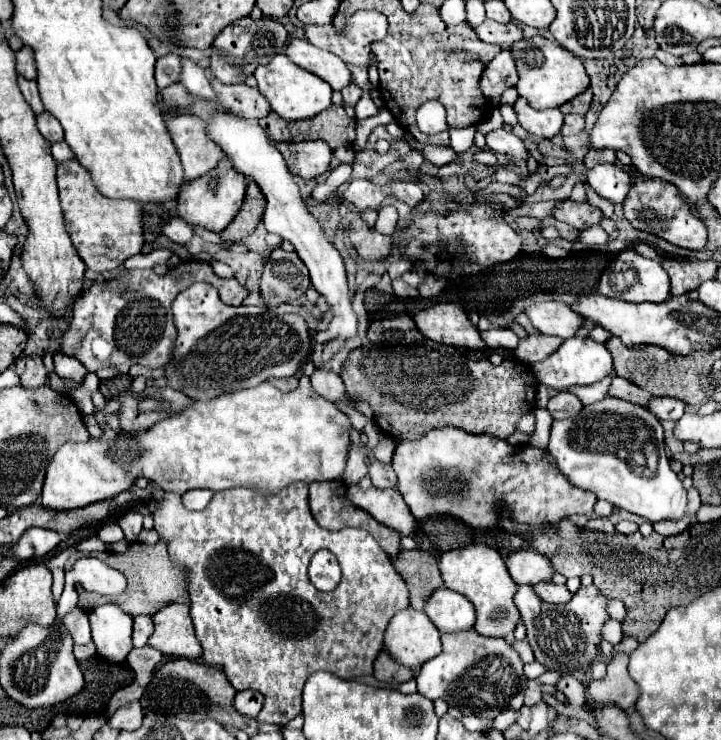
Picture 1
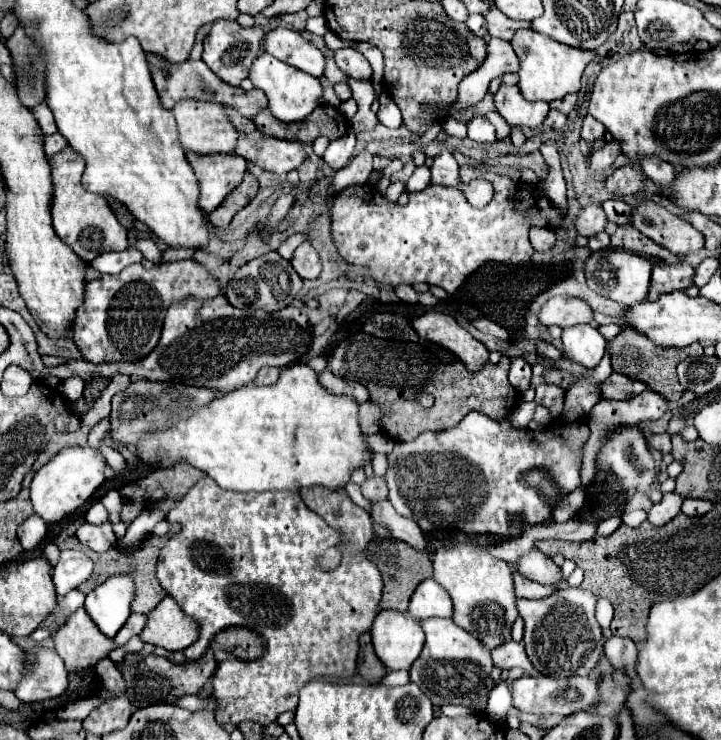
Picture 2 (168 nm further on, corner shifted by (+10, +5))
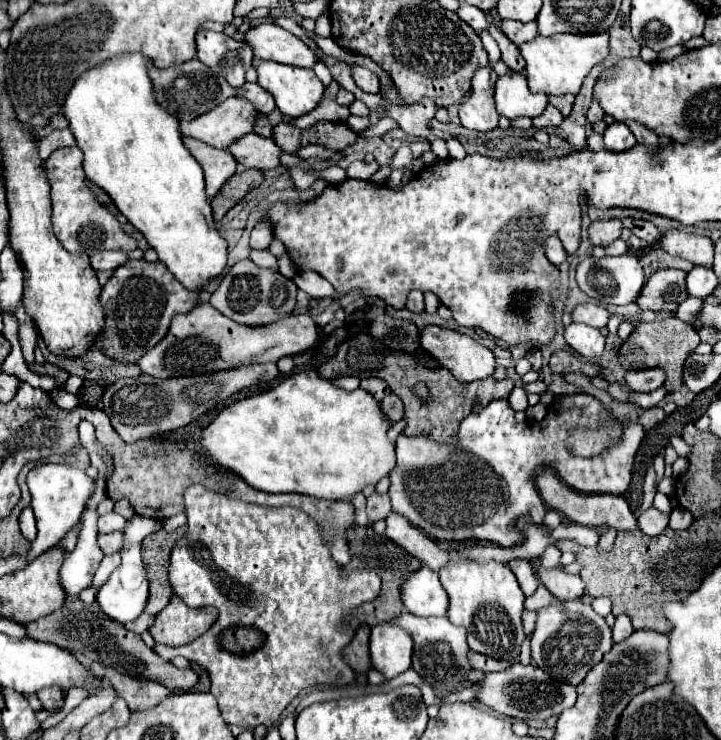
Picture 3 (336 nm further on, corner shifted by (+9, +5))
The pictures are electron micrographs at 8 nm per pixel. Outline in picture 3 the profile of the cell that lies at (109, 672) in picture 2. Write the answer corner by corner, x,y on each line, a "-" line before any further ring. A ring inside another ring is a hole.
110,667
104,673
104,683
112,685
116,689
116,693
128,703
128,707
132,711
142,711
142,709
154,707
170,695
170,691
160,683
140,681
140,679
122,675

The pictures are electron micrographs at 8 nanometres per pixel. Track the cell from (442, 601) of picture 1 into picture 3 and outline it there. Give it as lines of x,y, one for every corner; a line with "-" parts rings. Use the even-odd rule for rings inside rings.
422,565
402,583
402,603
404,607
420,617
446,615
448,595
438,579
438,573

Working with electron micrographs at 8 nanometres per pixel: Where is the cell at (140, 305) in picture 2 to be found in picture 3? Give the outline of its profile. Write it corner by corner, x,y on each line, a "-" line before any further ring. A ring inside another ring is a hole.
144,259
124,263
102,289
100,301
106,313
106,327
96,339
96,345
116,361
136,363
148,349
164,339
174,315
194,309
196,299
198,291
184,289
162,263
146,263

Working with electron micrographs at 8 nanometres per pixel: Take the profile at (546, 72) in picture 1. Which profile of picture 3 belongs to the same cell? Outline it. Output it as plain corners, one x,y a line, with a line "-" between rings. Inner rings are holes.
608,31
586,33
586,35
562,33
554,37
538,35
534,41
520,45
520,53
526,59
526,79
530,91
546,95
566,95
566,93
578,95
582,81
586,79
590,69
600,61
604,61
608,57
608,51
610,51

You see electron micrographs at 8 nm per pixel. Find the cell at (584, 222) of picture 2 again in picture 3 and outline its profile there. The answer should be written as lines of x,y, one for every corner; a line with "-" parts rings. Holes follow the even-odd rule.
610,219
610,221
594,221
588,229
590,233
590,241
594,245
600,245
600,247
606,247
610,245
612,241
616,241
622,233
624,225
620,219

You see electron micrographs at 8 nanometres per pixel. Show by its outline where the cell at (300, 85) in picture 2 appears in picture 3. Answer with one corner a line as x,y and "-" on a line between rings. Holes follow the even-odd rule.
262,61
256,71
258,83
274,95
276,107
292,119
316,109
326,91
312,69

